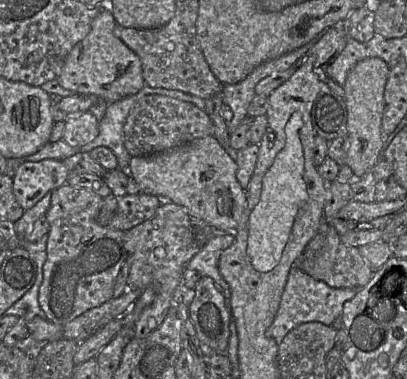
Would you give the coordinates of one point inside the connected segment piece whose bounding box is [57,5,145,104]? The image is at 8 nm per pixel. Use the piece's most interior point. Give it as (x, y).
(101, 64)

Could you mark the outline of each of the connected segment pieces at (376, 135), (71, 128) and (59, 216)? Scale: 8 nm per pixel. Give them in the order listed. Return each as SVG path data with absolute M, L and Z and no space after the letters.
M370 57L359 61L347 74L343 89L343 99L347 108L347 138L349 147L345 165L348 165L354 174L354 179L362 177L371 171L382 156L383 132L382 117L385 107L384 90L389 73L388 64L378 57Z
M87 112L67 114L62 139L70 146L81 147L92 142L99 134L99 121Z
M68 183L51 192L51 203L45 214L50 224L47 241L47 259L43 266L43 281L38 302L46 318L59 325L71 322L85 311L113 298L117 275L127 260L124 246L125 231L103 227L97 222L103 198L93 191Z

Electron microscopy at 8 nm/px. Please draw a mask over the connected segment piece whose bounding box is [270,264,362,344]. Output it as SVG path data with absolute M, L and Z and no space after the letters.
M297 264L289 271L275 319L270 326L271 336L280 344L293 328L305 322L332 323L342 315L344 303L352 299L362 288L332 288L320 280L301 271Z

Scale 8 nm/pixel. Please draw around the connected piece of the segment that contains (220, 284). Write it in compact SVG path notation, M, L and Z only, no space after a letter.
M217 233L204 244L204 246L192 257L186 266L189 269L194 269L201 276L212 278L216 286L224 295L229 308L231 297L230 287L222 277L218 268L218 263L224 250L230 247L234 240L235 236L232 234Z

